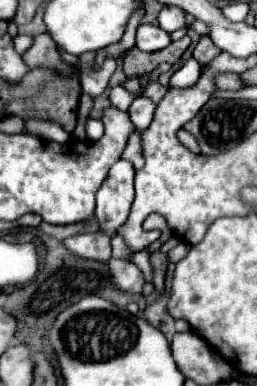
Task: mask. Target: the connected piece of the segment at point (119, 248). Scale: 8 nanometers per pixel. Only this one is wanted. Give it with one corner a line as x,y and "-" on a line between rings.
113,236
113,240
111,240
111,244
113,244
113,256
115,258
125,258
125,260
131,260
131,250
125,246
125,242
123,242
123,238
121,236

